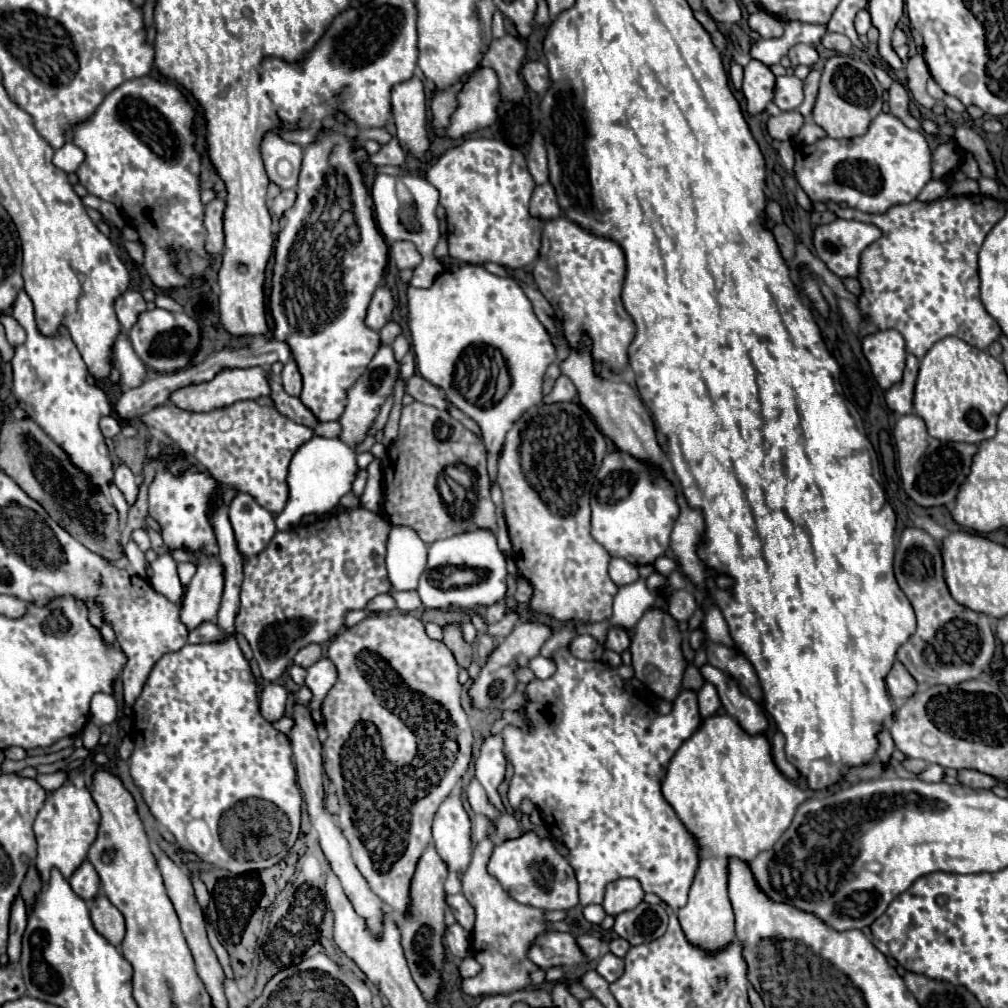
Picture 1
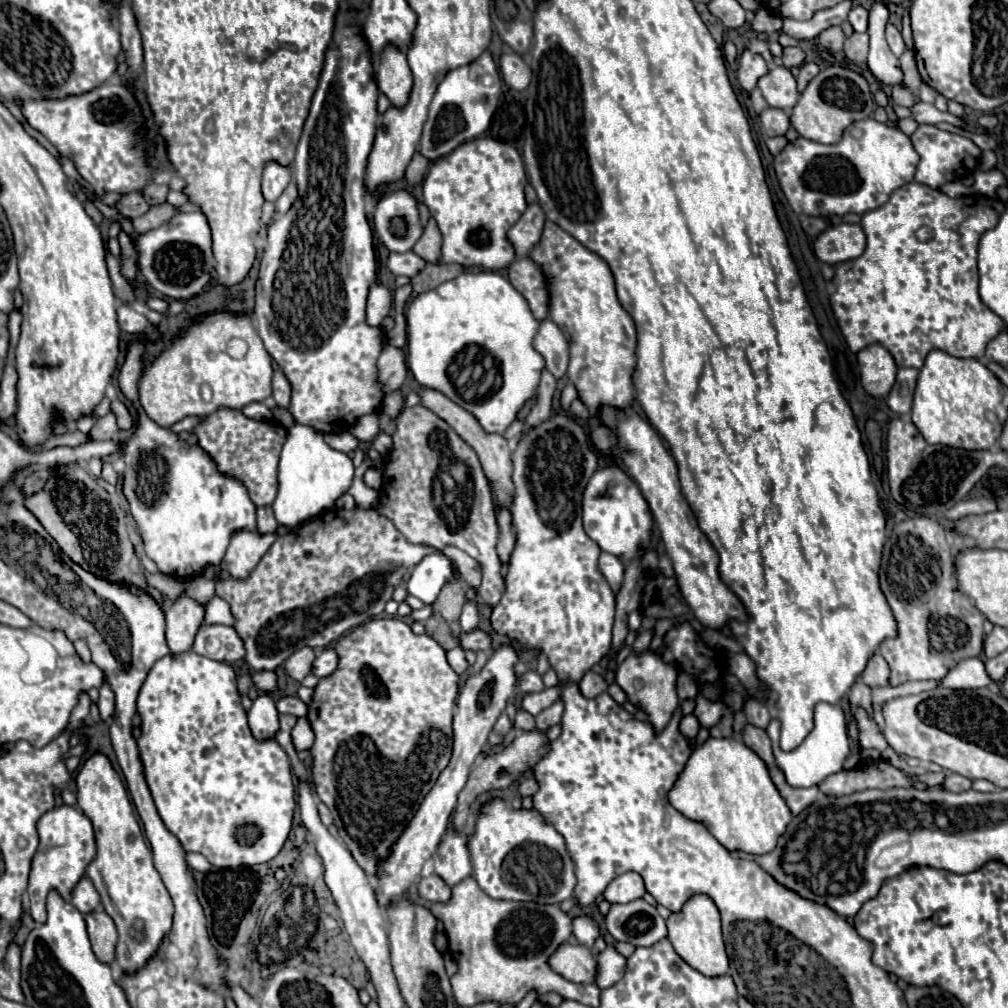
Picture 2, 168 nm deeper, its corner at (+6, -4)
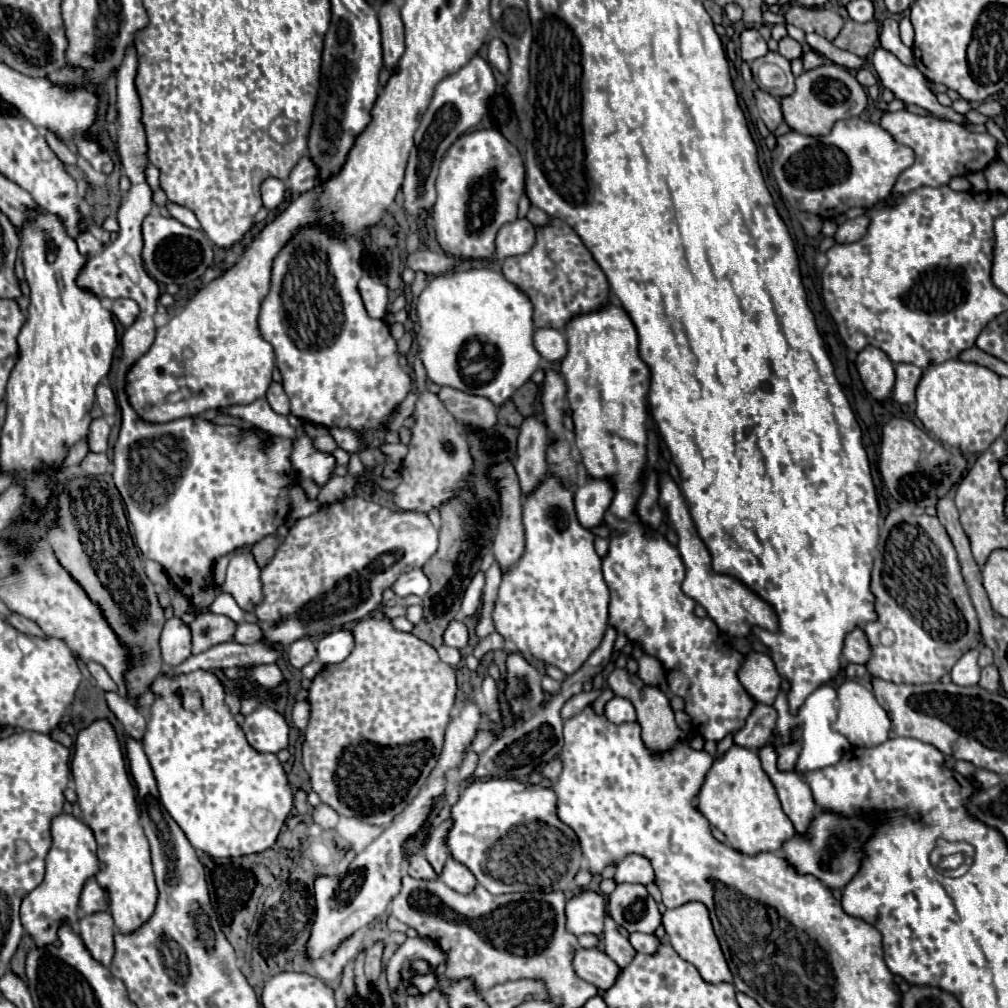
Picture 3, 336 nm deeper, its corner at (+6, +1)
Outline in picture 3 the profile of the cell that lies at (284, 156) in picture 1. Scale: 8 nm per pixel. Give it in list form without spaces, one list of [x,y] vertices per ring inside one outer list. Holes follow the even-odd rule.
[[[269,177],[261,185],[261,195],[263,195],[263,205],[267,209],[277,209],[285,197],[285,181],[277,177]]]

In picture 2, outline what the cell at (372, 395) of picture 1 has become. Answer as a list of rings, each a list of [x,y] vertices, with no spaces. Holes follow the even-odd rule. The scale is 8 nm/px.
[[[385,346],[385,350],[379,356],[377,368],[379,368],[379,382],[385,386],[385,394],[397,390],[407,376],[405,352],[395,346]]]

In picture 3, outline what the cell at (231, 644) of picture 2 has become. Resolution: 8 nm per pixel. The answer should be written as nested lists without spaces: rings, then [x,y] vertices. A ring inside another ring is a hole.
[[[239,623],[237,629],[235,629],[235,633],[233,633],[233,641],[241,643],[241,645],[257,643],[257,641],[261,641],[261,631],[253,623]]]

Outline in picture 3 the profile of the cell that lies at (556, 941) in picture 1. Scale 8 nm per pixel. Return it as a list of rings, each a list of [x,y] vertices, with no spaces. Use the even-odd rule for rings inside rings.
[[[595,947],[575,951],[573,969],[581,979],[593,983],[601,991],[607,991],[615,983],[615,979],[619,977],[619,971],[621,971],[615,965],[615,961],[611,961],[603,951],[599,951]]]

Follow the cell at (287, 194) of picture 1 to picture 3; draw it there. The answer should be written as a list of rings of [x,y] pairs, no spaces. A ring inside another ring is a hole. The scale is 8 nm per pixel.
[[[301,157],[287,177],[287,187],[293,195],[303,195],[313,189],[313,183],[315,183],[315,167],[311,167],[311,159]]]

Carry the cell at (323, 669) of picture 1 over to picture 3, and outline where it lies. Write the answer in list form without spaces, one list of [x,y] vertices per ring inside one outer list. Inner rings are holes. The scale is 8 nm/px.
[[[347,629],[333,631],[317,641],[317,659],[323,665],[341,663],[351,653],[351,647],[353,647],[351,631],[347,631]]]

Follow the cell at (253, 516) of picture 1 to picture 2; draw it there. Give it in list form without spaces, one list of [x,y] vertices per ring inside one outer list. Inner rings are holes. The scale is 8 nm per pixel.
[[[247,530],[237,532],[231,538],[231,544],[221,562],[221,568],[229,572],[233,580],[245,580],[255,570],[261,556],[275,542],[275,538],[277,538],[275,534],[259,534],[259,532],[247,532]]]

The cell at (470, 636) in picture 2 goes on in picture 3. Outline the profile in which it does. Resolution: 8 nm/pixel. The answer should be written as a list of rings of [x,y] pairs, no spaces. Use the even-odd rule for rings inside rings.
[[[455,621],[451,623],[451,627],[447,627],[445,635],[443,635],[443,643],[449,647],[457,647],[457,649],[465,649],[469,643],[469,631],[467,625],[463,621]]]

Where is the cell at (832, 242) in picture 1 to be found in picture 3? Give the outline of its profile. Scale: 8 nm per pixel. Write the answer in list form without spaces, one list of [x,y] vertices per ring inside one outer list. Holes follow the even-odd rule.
[[[861,215],[857,219],[849,219],[843,225],[839,225],[835,237],[835,243],[855,243],[859,241],[867,231],[867,215]]]

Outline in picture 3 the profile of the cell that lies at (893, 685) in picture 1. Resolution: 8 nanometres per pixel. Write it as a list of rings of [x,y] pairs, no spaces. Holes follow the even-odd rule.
[[[857,627],[855,631],[851,631],[851,635],[847,635],[847,643],[843,649],[843,659],[845,663],[857,663],[857,665],[865,665],[871,657],[871,645],[869,639],[865,635],[865,631],[861,627]]]

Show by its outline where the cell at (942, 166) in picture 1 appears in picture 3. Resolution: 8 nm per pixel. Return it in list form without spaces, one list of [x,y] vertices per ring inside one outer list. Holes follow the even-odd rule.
[[[909,111],[883,113],[881,127],[895,137],[897,143],[903,143],[915,151],[915,163],[899,175],[893,195],[903,195],[917,187],[941,187],[947,185],[951,177],[967,175],[973,171],[985,169],[991,161],[997,159],[997,141],[989,133],[969,133],[963,125],[953,121],[943,121],[935,117],[923,117]]]

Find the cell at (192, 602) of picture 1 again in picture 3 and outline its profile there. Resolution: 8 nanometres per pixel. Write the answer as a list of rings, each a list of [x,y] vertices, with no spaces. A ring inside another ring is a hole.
[[[179,617],[167,619],[161,639],[161,657],[165,665],[179,665],[191,655],[191,627]]]

